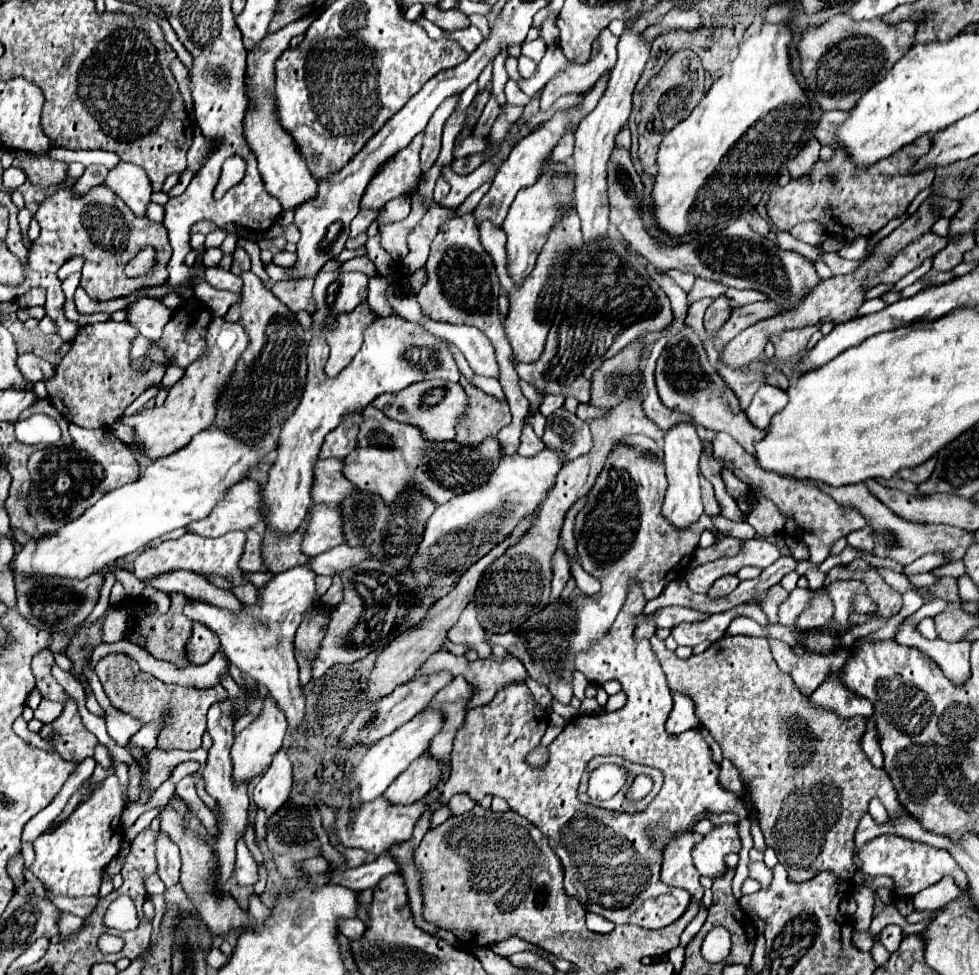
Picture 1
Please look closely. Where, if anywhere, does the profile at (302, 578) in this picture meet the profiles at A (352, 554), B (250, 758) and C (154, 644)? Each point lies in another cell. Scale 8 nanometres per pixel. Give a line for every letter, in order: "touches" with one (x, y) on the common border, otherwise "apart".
A: touches (312, 568)
B: touches (283, 712)
C: touches (186, 614)

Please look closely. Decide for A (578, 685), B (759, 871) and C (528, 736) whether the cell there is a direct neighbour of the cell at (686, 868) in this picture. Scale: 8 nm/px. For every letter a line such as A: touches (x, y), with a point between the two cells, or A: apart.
A: apart
B: apart
C: touches (661, 867)

